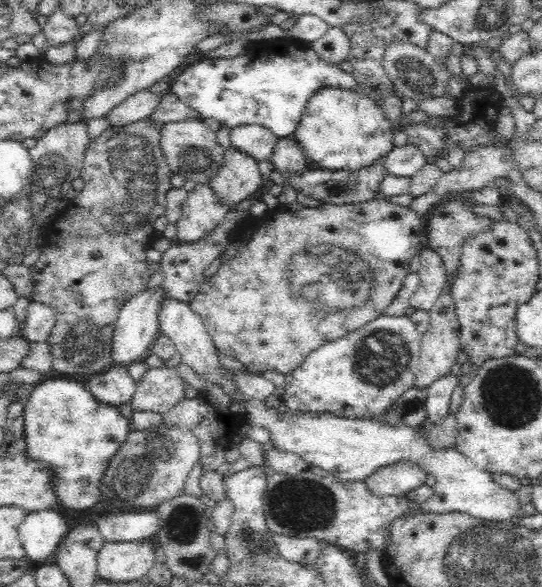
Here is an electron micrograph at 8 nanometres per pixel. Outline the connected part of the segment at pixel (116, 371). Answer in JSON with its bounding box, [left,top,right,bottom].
[84,364,137,407]

